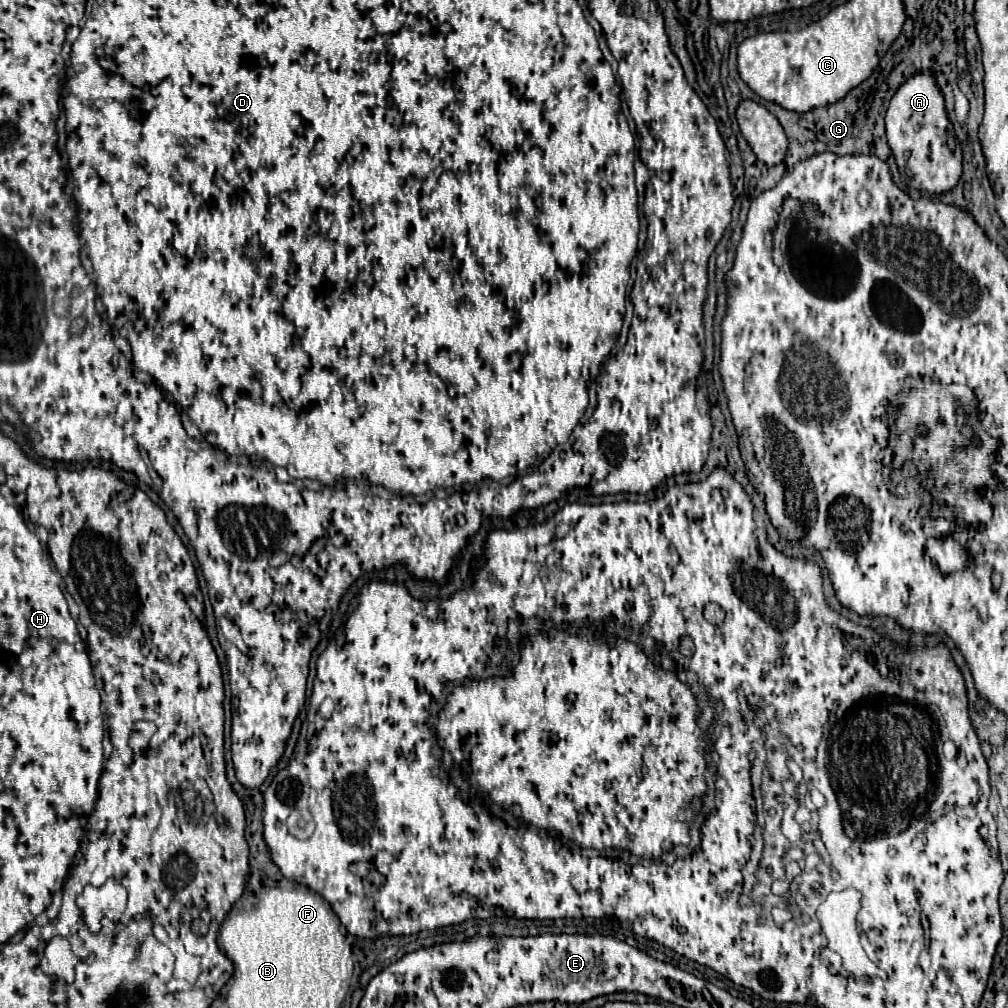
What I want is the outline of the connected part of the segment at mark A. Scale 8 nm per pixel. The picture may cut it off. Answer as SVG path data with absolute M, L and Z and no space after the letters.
M934 74L908 78L894 94L886 112L886 138L898 166L910 166L922 192L946 194L962 176L962 150L948 148L950 122L944 112L944 98L934 82Z

